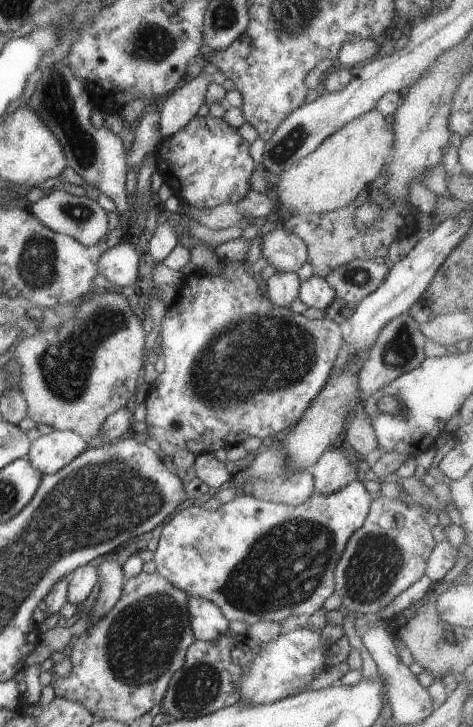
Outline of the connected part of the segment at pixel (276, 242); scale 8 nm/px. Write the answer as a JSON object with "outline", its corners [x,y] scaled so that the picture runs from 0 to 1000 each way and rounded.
{"outline":[[[596,308],[558,322],[554,352],[562,363],[577,365],[586,373],[619,376],[653,358],[647,334],[634,325],[603,315]]]}

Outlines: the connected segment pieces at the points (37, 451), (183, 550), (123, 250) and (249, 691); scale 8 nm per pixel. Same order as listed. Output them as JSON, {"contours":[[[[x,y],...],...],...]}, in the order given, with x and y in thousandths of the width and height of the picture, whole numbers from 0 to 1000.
{"contours":[[[[118,590],[70,605],[53,629],[99,655],[131,646],[184,616],[184,605],[167,597]]],[[[757,659],[744,662],[736,669],[712,674],[700,681],[674,681],[664,678],[647,691],[617,696],[600,692],[577,692],[575,689],[556,689],[516,677],[503,678],[495,688],[480,691],[476,695],[461,697],[459,702],[436,702],[429,697],[406,695],[395,700],[374,703],[372,708],[342,726],[334,751],[323,766],[332,788],[357,798],[368,806],[387,812],[400,821],[423,821],[450,828],[469,840],[469,845],[490,856],[510,853],[524,860],[541,858],[550,854],[590,856],[603,850],[624,846],[655,847],[681,838],[685,825],[708,814],[708,781],[717,772],[719,763],[736,748],[738,740],[757,729],[778,710],[789,685]]],[[[258,330],[245,338],[220,343],[205,360],[205,377],[245,396],[268,395],[292,382],[296,352],[281,334]]],[[[643,864],[622,865],[615,869],[594,872],[584,880],[567,884],[550,883],[548,894],[539,895],[543,900],[539,906],[531,911],[531,915],[522,923],[512,928],[501,945],[514,957],[512,967],[537,967],[558,968],[584,966],[586,963],[598,961],[600,959],[617,957],[638,952],[641,946],[647,945],[689,916],[685,900],[693,891],[696,900],[700,900],[700,890],[689,889],[677,880],[677,871],[681,867],[662,868],[647,867]]]]}

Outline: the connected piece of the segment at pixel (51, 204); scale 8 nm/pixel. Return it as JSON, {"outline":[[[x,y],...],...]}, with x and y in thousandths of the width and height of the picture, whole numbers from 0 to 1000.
{"outline":[[[118,261],[101,265],[74,279],[68,279],[63,290],[72,297],[106,316],[150,325],[175,337],[207,337],[214,327],[228,325],[228,294],[192,271],[165,271],[140,261]]]}

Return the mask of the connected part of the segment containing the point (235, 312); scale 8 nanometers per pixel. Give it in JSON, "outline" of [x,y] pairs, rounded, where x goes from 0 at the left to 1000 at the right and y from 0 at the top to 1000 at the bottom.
{"outline":[[[520,356],[478,359],[476,362],[463,360],[463,363],[467,363],[463,378],[419,374],[406,369],[395,370],[387,387],[376,392],[372,409],[364,418],[353,422],[347,440],[340,443],[342,481],[338,488],[349,495],[349,506],[326,525],[313,528],[313,547],[309,547],[304,556],[311,567],[307,575],[309,591],[321,600],[309,611],[338,630],[351,629],[342,630],[347,634],[364,633],[376,619],[393,619],[414,629],[427,623],[452,624],[465,616],[478,619],[482,615],[499,613],[499,611],[507,611],[533,600],[545,600],[556,605],[567,600],[579,601],[588,594],[622,586],[696,521],[698,512],[715,499],[715,492],[727,476],[729,468],[723,465],[719,448],[702,439],[689,435],[677,439],[651,439],[645,433],[619,431],[611,422],[584,421],[564,409],[562,403],[554,402],[545,385],[537,381],[533,366]]]}

